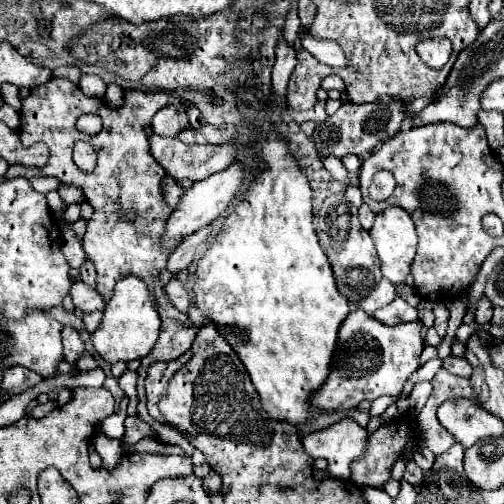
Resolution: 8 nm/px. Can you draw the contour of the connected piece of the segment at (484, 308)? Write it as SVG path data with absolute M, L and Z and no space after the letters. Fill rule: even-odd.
M486 296L480 298L478 304L476 304L476 324L490 324L492 312L494 312L492 302Z

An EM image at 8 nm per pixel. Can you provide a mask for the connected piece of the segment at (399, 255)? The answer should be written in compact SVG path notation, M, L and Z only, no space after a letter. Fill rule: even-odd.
M390 206L384 212L376 214L374 226L370 228L378 258L380 258L380 270L382 276L388 278L390 282L404 282L406 276L410 274L410 264L414 260L416 254L416 230L414 230L414 222L408 216L406 210L398 208L398 206Z

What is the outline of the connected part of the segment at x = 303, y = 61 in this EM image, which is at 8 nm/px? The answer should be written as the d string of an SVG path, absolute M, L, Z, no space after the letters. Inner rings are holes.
M310 52L298 54L298 66L290 78L286 94L288 106L292 110L310 110L316 104L316 92L320 88L320 82L328 76L326 68L330 68L332 74L332 66L318 62Z

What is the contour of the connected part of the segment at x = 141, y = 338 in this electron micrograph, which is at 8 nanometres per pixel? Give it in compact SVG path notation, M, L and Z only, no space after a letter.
M126 276L116 284L114 296L108 300L104 308L104 318L96 328L96 332L92 332L90 340L96 354L110 364L142 360L156 344L158 328L160 328L160 316L150 300L148 286L144 284L144 280L136 276Z

